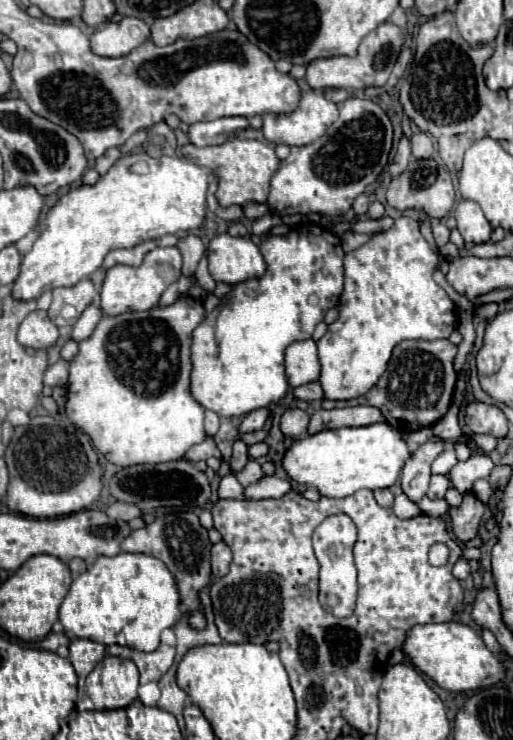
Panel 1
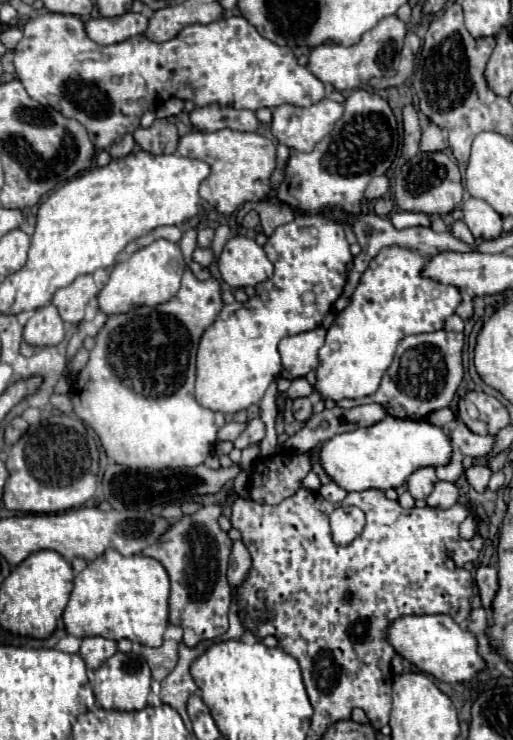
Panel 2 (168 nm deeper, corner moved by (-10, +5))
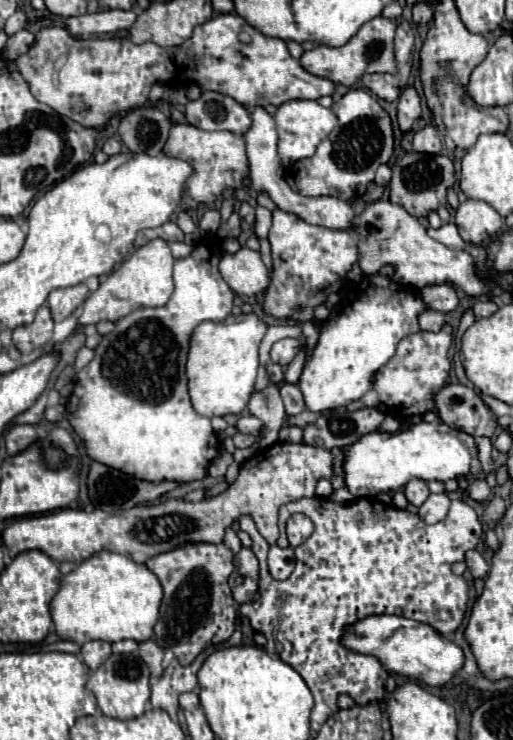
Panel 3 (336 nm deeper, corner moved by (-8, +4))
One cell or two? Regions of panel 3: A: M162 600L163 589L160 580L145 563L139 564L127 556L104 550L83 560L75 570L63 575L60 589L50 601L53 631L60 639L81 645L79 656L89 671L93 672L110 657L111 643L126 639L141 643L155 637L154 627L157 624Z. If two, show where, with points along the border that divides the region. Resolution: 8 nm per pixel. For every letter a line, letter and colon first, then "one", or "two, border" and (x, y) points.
A: two, border (111, 642), (102, 639), (89, 639), (81, 645)

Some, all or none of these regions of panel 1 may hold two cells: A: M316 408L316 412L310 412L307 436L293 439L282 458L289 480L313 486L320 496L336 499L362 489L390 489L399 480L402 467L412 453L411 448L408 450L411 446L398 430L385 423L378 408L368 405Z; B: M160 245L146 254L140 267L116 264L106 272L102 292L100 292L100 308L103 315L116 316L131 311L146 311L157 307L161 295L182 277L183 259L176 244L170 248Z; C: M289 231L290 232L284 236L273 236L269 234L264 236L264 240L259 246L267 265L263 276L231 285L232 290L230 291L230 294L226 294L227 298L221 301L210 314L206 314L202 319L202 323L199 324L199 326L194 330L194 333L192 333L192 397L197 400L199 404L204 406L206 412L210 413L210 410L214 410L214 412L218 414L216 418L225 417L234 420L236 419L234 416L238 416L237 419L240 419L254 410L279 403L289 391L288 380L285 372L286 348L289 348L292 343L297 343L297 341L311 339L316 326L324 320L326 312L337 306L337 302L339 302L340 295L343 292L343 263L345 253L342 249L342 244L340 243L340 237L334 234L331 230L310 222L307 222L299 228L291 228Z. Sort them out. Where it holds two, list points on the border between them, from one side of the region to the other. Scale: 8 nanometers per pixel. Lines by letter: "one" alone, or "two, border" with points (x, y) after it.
A: two, border (384, 422), (335, 427), (333, 429), (322, 429), (317, 432), (308, 433)
B: one
C: one

